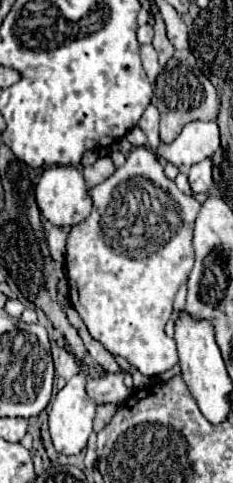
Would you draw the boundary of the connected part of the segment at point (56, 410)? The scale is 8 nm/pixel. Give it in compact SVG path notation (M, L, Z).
M79 373L73 379L69 379L63 389L59 389L49 413L49 431L55 449L63 455L79 455L85 449L89 435L93 431L93 419L95 405L93 401L89 401L89 395L85 393L85 373Z

